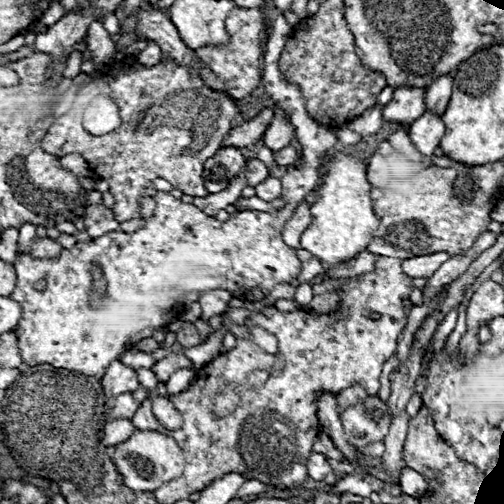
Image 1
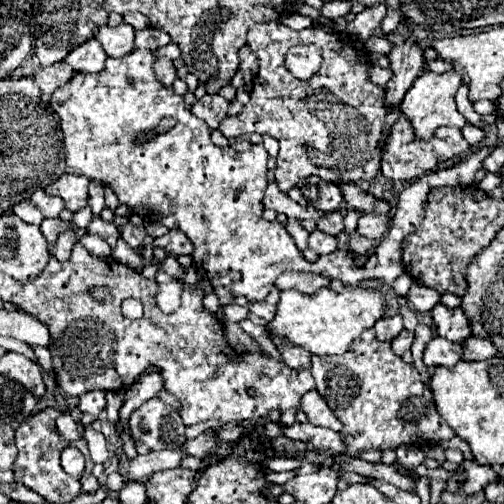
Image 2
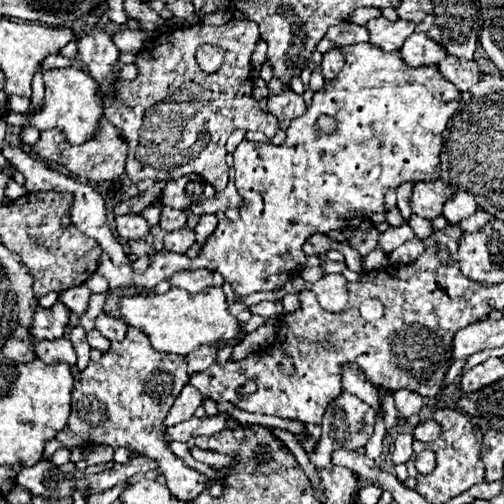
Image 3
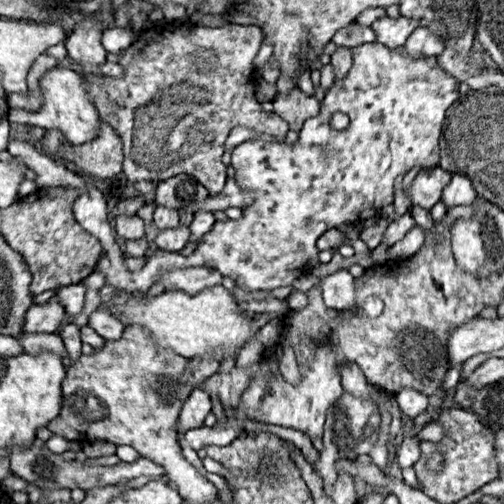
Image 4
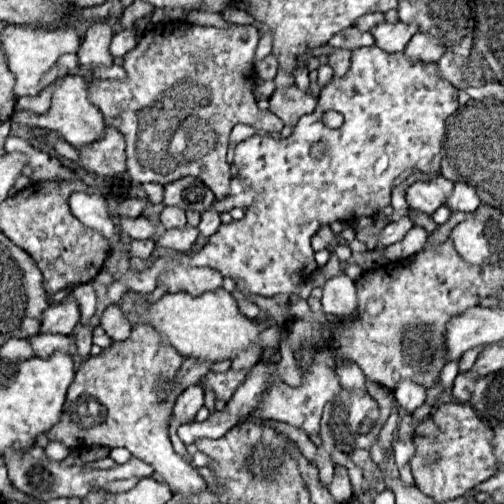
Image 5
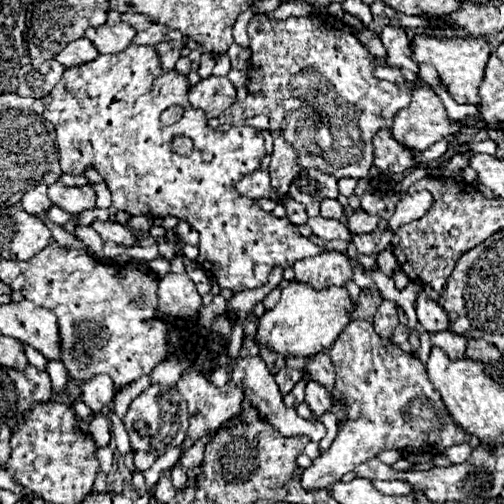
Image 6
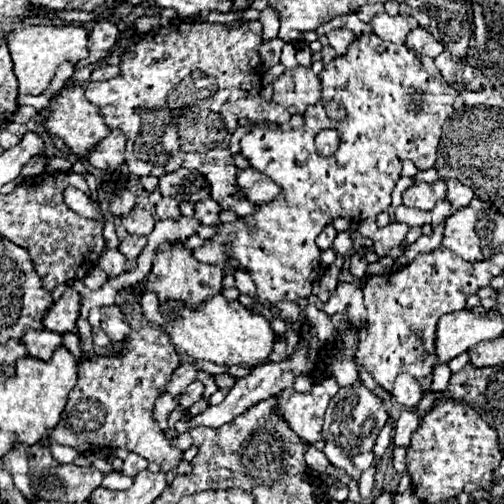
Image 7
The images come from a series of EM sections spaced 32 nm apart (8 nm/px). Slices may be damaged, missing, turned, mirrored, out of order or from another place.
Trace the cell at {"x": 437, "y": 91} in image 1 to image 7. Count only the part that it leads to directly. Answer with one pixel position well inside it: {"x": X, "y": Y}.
{"x": 9, "y": 352}

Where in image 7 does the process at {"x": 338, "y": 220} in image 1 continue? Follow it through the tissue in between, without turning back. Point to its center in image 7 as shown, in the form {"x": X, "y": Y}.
{"x": 221, "y": 333}

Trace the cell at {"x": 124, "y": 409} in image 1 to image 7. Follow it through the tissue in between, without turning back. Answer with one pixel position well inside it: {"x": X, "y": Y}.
{"x": 459, "y": 195}

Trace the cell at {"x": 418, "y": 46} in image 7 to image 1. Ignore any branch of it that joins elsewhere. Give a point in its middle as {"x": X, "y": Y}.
{"x": 5, "y": 315}

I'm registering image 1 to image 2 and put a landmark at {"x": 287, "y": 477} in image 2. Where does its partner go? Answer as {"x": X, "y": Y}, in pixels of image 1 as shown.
{"x": 463, "y": 320}

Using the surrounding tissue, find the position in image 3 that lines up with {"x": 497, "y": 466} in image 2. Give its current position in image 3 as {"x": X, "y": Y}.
{"x": 16, "y": 469}

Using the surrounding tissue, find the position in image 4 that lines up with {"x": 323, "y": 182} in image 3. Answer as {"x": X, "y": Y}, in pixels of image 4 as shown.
{"x": 341, "y": 178}

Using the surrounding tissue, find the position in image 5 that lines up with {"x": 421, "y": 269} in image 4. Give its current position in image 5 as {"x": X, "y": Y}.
{"x": 423, "y": 266}

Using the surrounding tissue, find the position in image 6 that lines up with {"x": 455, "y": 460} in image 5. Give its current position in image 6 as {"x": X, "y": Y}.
{"x": 52, "y": 464}

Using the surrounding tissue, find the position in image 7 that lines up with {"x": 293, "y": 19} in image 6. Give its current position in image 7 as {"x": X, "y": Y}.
{"x": 212, "y": 25}

